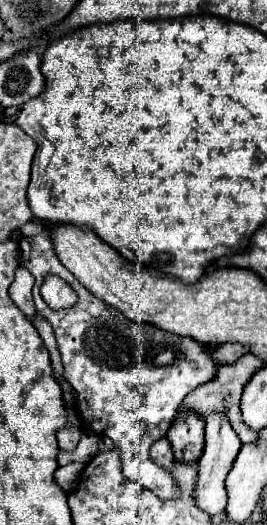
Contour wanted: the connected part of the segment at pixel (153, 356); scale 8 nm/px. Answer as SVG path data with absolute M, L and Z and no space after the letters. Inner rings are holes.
M50 230L30 238L22 236L18 244L22 266L36 278L32 290L36 312L52 324L62 354L64 378L78 392L76 408L82 416L84 428L94 434L104 434L114 442L122 458L122 472L128 480L146 486L164 500L180 498L182 490L172 478L172 472L156 466L148 456L148 450L156 440L166 436L168 424L176 416L186 394L214 378L216 362L210 358L206 346L200 348L192 338L164 332L152 324L132 322L118 310L112 310L106 302L100 302L66 270L64 264L60 264ZM50 274L66 280L76 290L78 302L74 308L52 312L42 300L40 286Z

